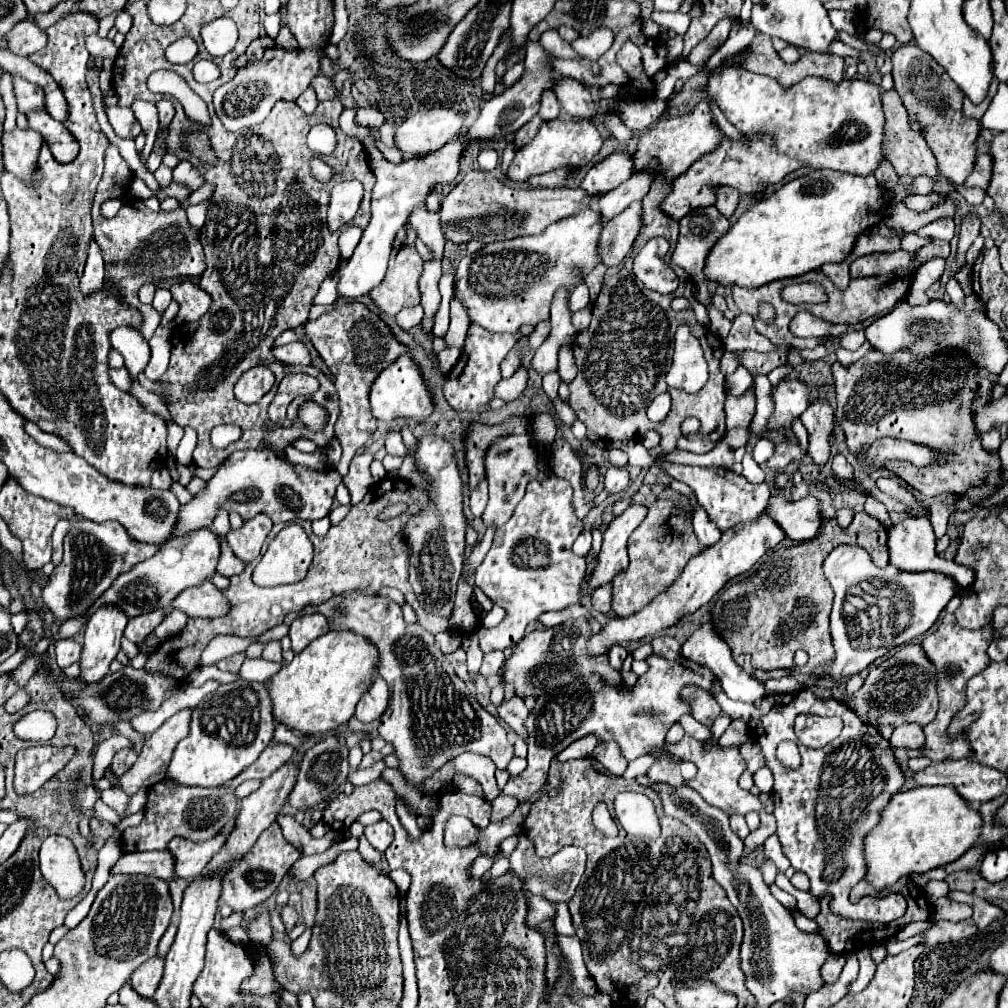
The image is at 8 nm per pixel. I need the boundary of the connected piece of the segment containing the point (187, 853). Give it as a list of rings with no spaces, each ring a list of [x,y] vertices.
[[[217,834],[215,838],[207,842],[191,842],[183,838],[173,838],[167,846],[167,850],[175,858],[175,876],[193,880],[201,874],[201,870],[207,866],[207,862],[221,850],[225,844],[225,836]]]

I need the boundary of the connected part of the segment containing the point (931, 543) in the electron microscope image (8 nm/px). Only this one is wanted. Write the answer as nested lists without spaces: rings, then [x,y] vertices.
[[[911,516],[895,526],[889,528],[889,556],[891,556],[891,564],[897,566],[899,570],[907,570],[907,572],[927,572],[927,570],[935,570],[935,572],[943,572],[948,576],[957,578],[957,584],[961,586],[969,586],[973,582],[973,570],[955,562],[955,560],[945,560],[941,556],[937,556],[935,552],[935,534],[931,528],[931,522],[927,516]]]

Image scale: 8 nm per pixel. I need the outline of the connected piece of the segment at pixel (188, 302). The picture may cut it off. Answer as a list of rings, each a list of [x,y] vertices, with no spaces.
[[[189,280],[173,284],[171,294],[179,302],[179,314],[175,318],[175,326],[199,320],[211,306],[209,294]]]

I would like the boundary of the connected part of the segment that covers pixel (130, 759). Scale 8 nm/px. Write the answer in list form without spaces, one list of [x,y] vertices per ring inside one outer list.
[[[123,748],[115,754],[113,764],[111,764],[111,772],[115,776],[121,776],[135,764],[135,760],[137,760],[137,752],[131,748]]]

